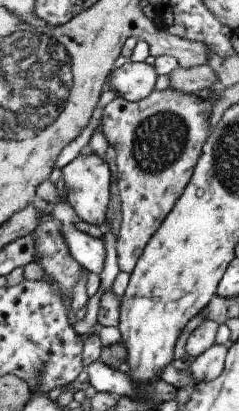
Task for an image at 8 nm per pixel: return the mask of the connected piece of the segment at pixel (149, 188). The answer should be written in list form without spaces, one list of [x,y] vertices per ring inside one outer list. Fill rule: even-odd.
[[[172,87],[156,91],[136,102],[120,97],[108,101],[101,111],[100,128],[116,150],[120,227],[115,238],[117,267],[132,272],[148,239],[187,185],[201,146],[208,136],[210,99],[183,93]]]

